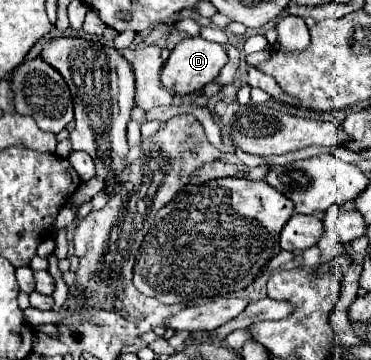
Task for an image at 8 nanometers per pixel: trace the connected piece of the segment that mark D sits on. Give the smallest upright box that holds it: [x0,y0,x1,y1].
[161,36,227,96]

